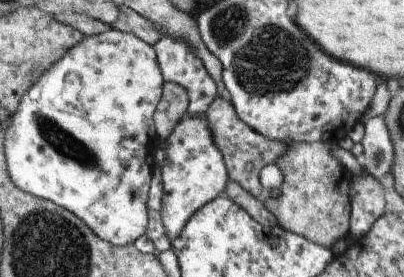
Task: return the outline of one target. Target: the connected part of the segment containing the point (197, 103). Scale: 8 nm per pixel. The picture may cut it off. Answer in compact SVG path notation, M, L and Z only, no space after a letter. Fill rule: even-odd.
M161 36L159 41L152 45L152 48L156 53L156 60L164 81L176 83L185 89L188 95L188 106L185 114L188 116L191 114L205 115L207 106L216 96L216 85L205 71L202 61L197 56L194 56L192 47L179 38Z

